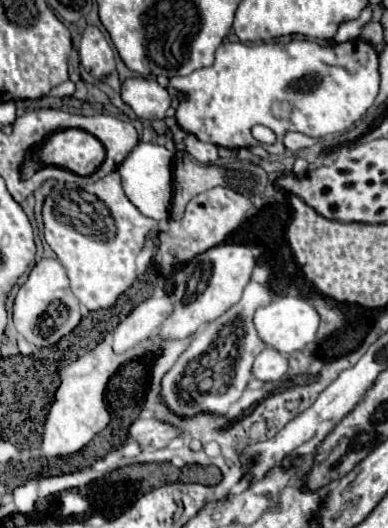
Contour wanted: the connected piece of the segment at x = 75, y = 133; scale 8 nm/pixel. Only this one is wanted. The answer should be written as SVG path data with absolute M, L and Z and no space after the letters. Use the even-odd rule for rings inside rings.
M67 128L53 132L31 152L37 166L59 166L79 176L91 176L105 160L103 144L89 132Z

